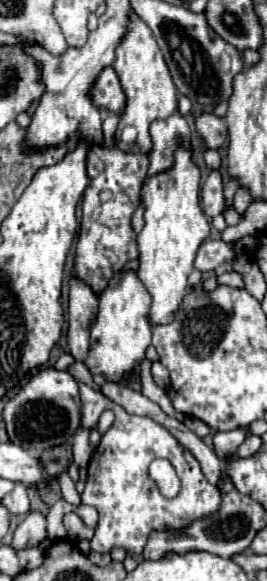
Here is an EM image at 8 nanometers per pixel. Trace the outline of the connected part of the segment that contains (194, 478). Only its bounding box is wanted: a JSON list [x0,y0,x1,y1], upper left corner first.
[82,405,220,555]

